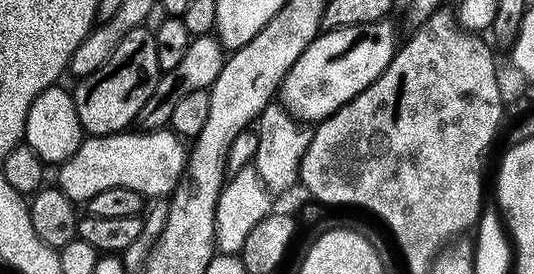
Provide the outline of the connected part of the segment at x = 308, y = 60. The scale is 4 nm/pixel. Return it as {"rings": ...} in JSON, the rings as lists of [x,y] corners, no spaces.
{"rings":[[[381,21],[361,27],[339,27],[317,35],[280,83],[278,99],[284,110],[297,121],[315,125],[330,118],[355,95],[361,95],[386,70],[398,50],[396,31],[390,24]]]}

